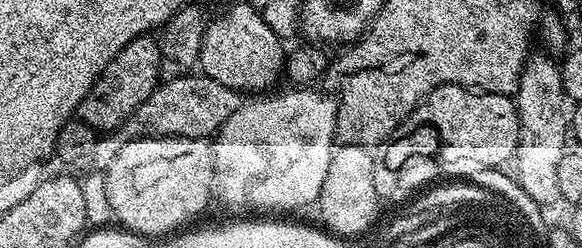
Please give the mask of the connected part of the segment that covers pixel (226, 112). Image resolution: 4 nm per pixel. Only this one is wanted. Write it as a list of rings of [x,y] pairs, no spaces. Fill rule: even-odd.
[[[191,72],[184,77],[161,81],[156,91],[124,121],[122,133],[108,132],[97,137],[92,156],[91,165],[97,166],[100,172],[108,169],[108,165],[116,159],[122,144],[126,139],[133,138],[202,138],[211,139],[238,112],[242,101],[241,91],[226,88],[226,84],[218,84],[218,80],[205,78],[203,73]],[[124,134],[124,135],[123,135]],[[212,134],[212,135],[211,135]]]

